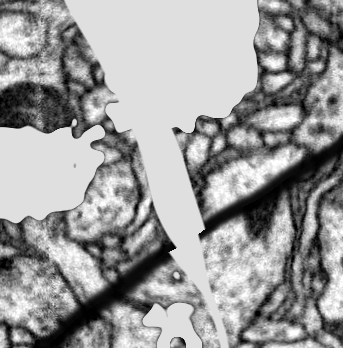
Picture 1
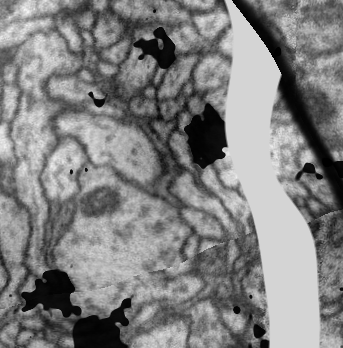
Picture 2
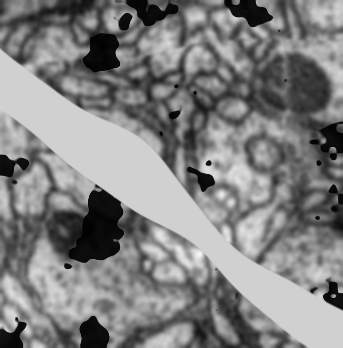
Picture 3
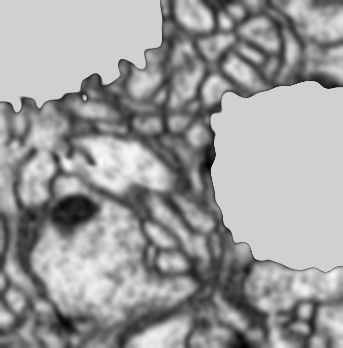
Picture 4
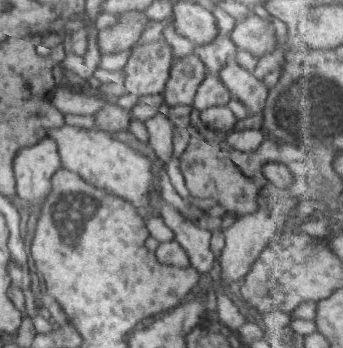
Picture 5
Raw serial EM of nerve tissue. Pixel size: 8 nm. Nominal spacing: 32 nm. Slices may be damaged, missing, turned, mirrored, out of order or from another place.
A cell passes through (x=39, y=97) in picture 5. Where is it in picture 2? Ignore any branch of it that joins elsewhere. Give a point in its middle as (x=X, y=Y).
(x=41, y=57)

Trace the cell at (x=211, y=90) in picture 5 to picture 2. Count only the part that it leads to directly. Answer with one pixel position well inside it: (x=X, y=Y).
(x=208, y=73)

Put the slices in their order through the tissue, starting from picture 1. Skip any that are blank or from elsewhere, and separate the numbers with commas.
1, 5, 3, 4, 2

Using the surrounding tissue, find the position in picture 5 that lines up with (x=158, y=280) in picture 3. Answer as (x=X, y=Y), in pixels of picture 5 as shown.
(x=163, y=263)

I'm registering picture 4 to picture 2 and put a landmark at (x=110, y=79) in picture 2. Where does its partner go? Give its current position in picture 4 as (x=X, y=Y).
(x=113, y=97)

